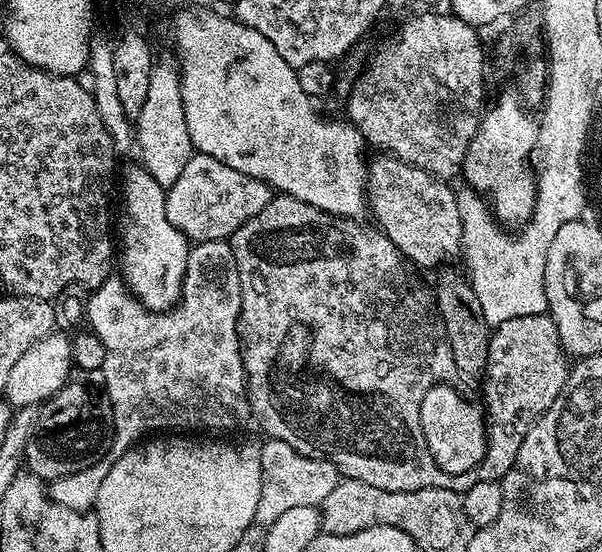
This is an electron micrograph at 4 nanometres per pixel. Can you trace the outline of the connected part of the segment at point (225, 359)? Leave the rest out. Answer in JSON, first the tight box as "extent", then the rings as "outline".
{"extent":[50,240,250,512],"outline":[[[205,240],[189,251],[180,299],[175,308],[169,308],[167,312],[150,312],[142,307],[128,291],[128,285],[116,274],[108,276],[106,282],[99,284],[89,296],[92,297],[89,300],[87,297],[86,300],[88,324],[93,328],[89,329],[105,348],[102,376],[104,388],[108,391],[106,404],[109,409],[116,408],[116,413],[113,411],[110,416],[112,444],[108,447],[107,454],[94,466],[78,474],[51,481],[50,495],[55,504],[64,504],[76,512],[95,509],[98,486],[102,486],[106,474],[110,474],[110,466],[114,466],[114,462],[118,462],[122,454],[126,454],[129,448],[143,441],[149,434],[160,434],[165,430],[183,430],[188,434],[196,434],[199,428],[205,428],[208,432],[228,432],[250,416],[238,327],[240,275],[236,269],[231,243]]]}

